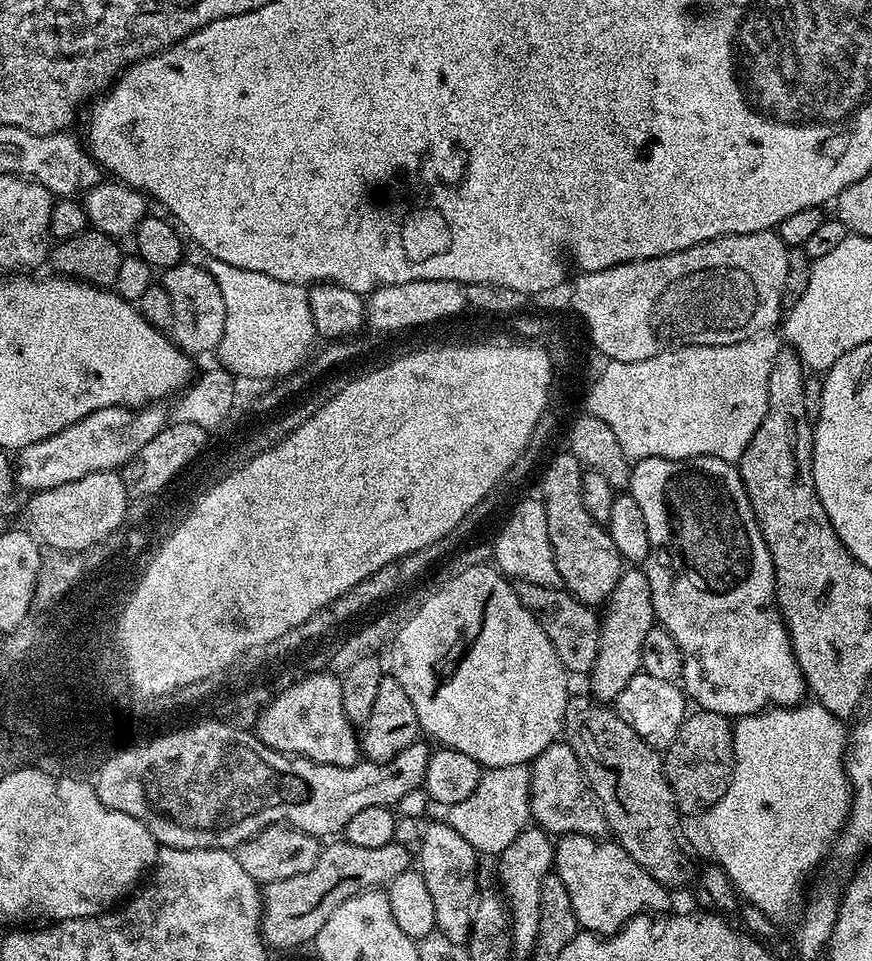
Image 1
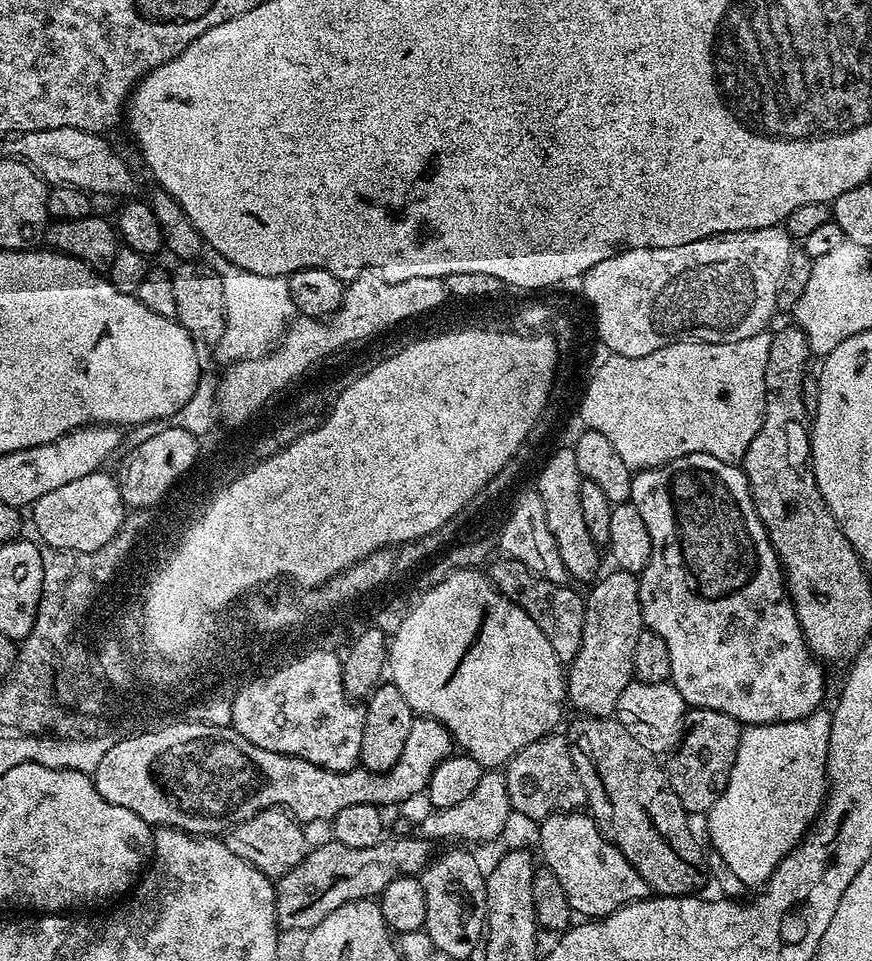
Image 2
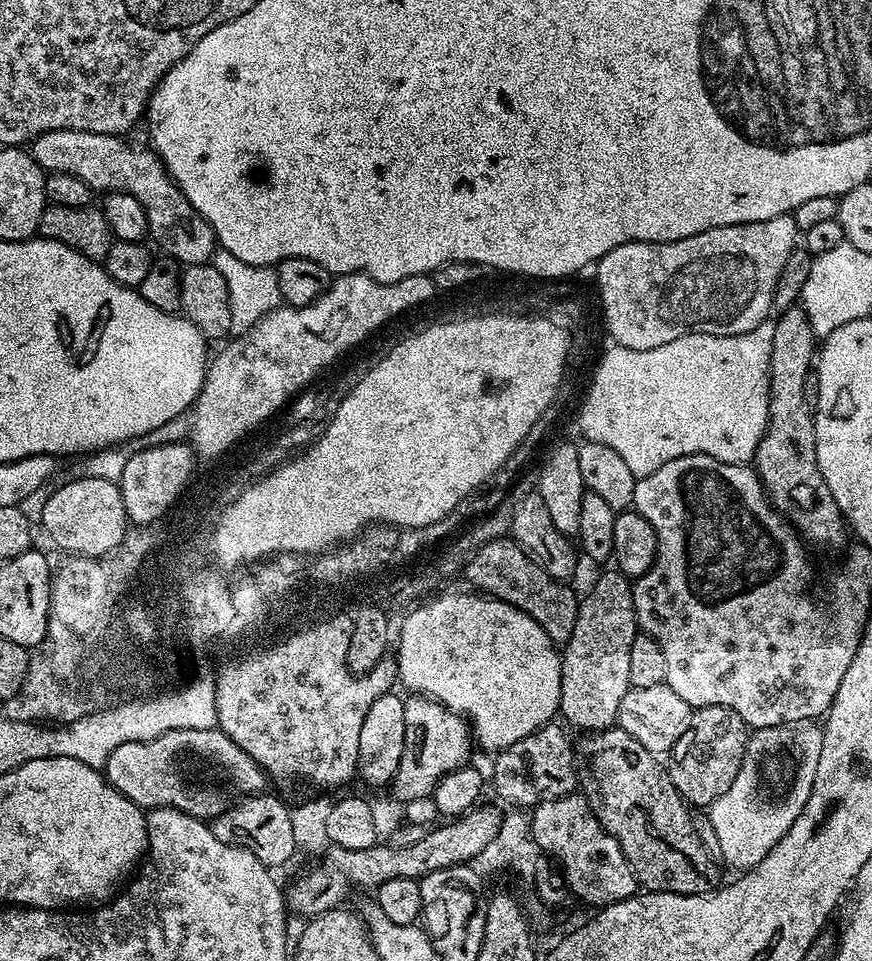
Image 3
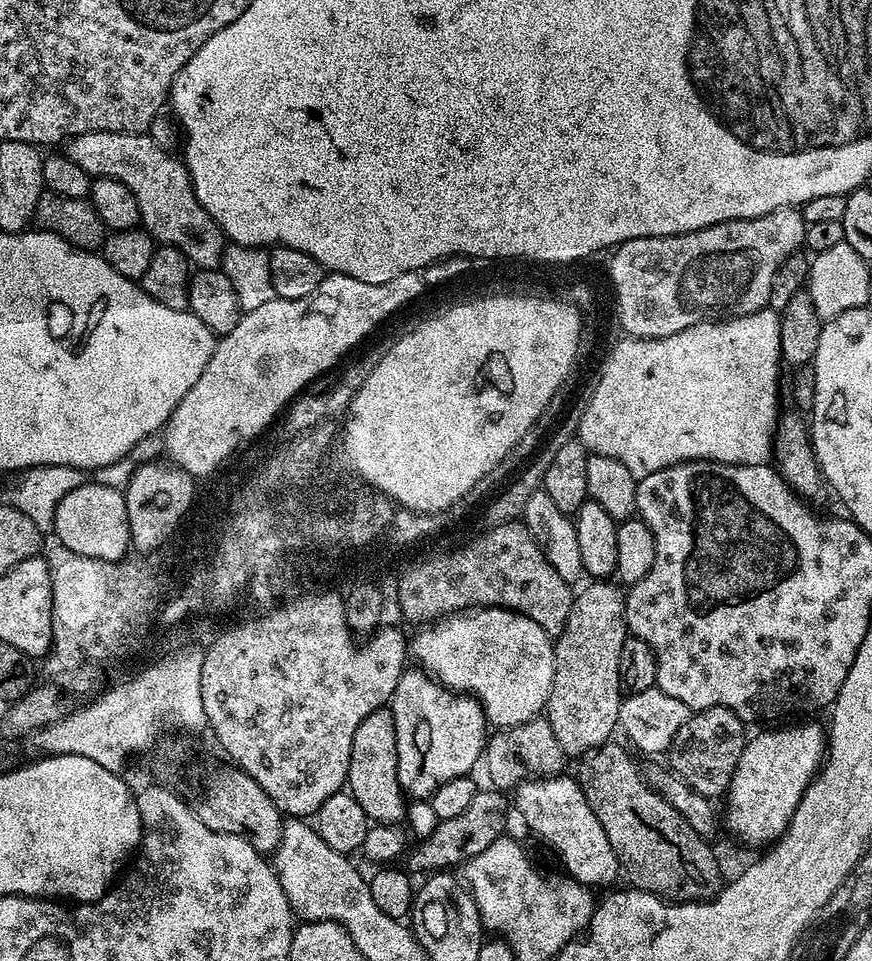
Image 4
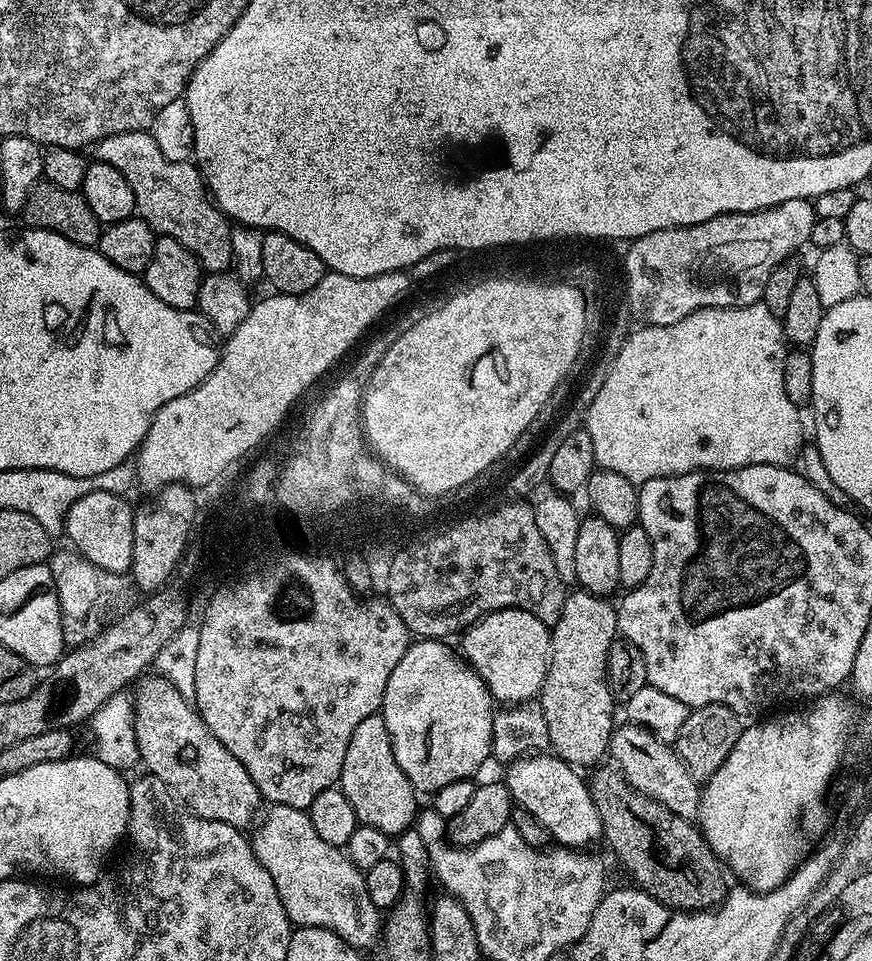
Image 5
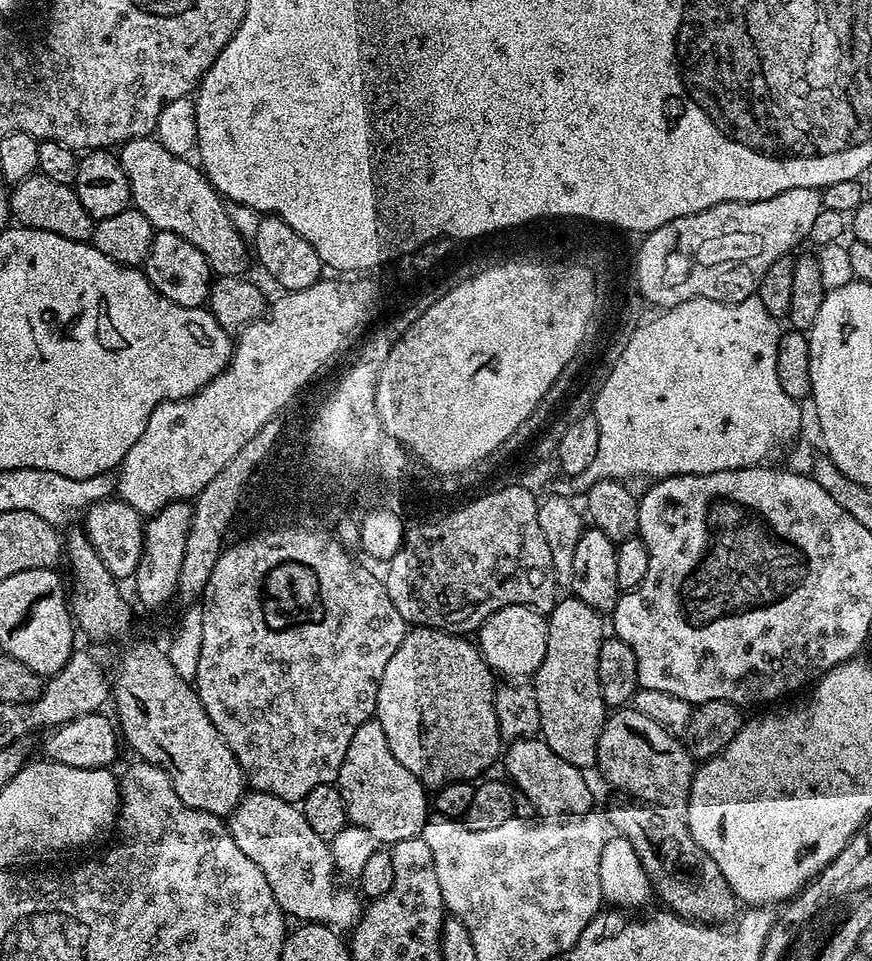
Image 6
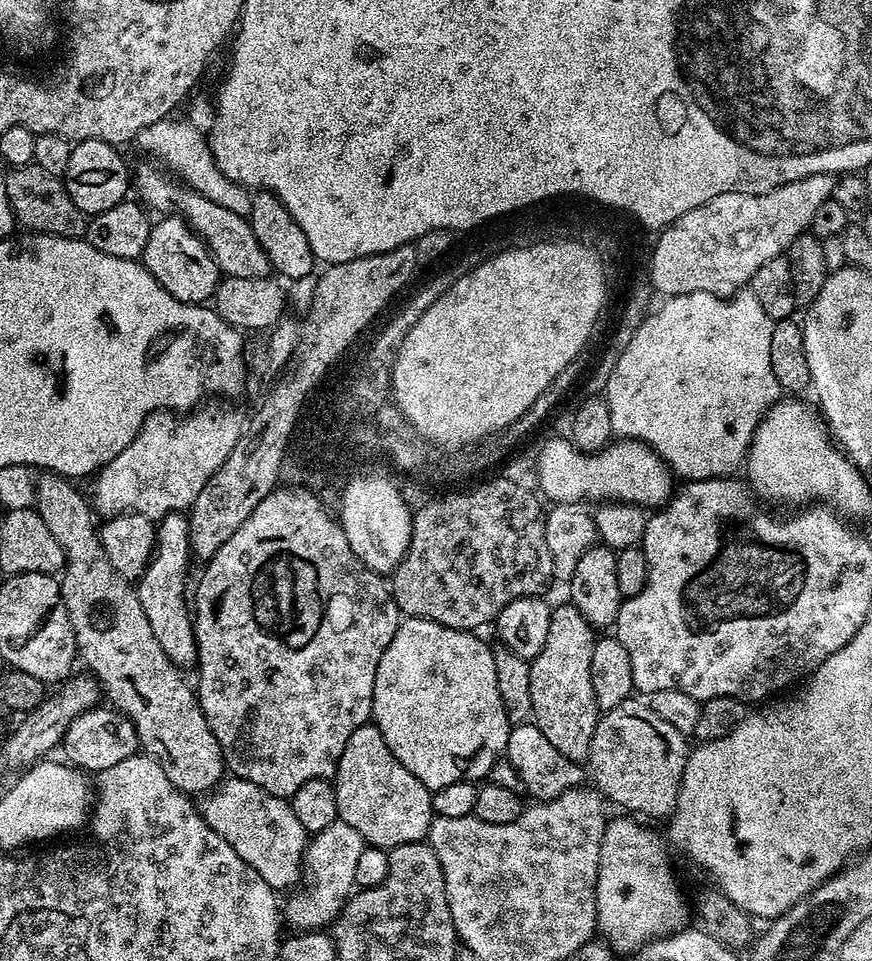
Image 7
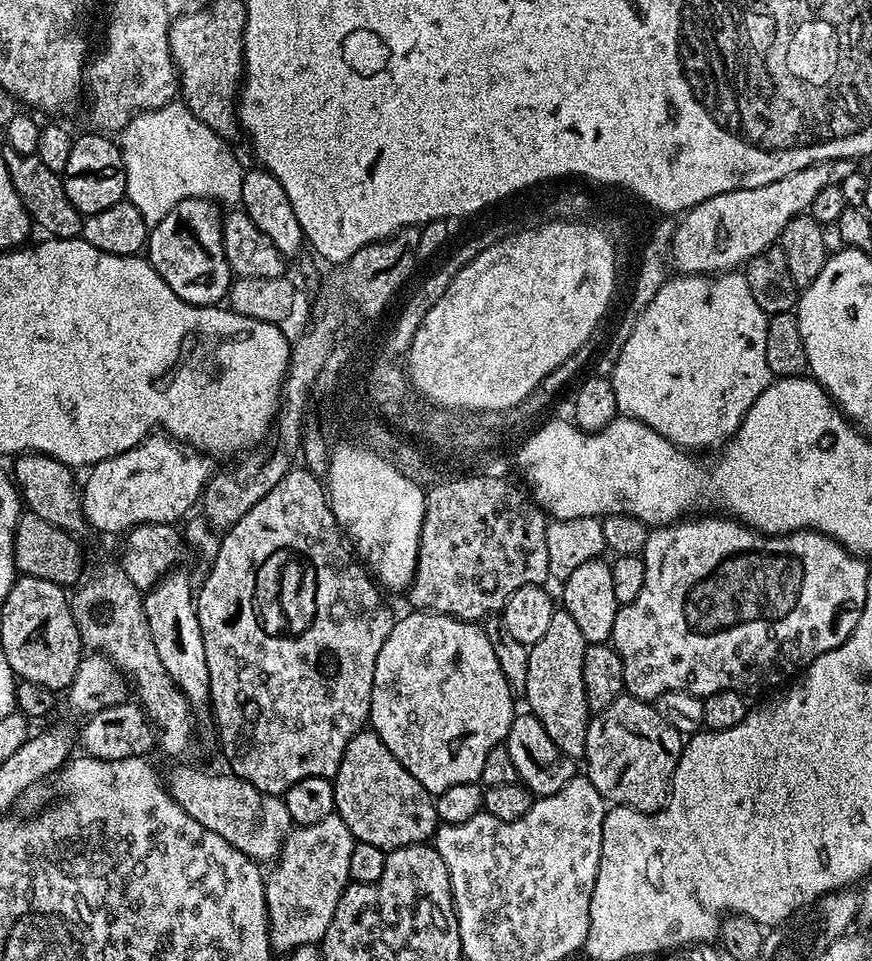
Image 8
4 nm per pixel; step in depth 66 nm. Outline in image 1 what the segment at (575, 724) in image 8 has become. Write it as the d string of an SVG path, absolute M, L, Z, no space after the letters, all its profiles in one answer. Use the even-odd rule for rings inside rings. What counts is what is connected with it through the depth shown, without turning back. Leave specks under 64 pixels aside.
M628 566L621 572L614 590L603 601L600 622L598 654L587 677L591 695L601 702L615 701L616 695L641 671L642 641L656 624L654 602L650 594L647 571L640 566ZM604 608L604 612L603 612Z

